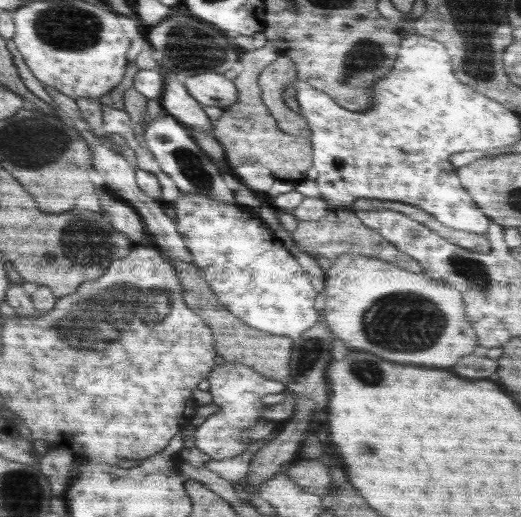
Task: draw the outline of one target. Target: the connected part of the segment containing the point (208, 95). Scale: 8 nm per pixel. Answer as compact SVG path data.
M216 71L196 73L185 77L188 94L204 106L223 109L229 107L237 98L236 85Z

